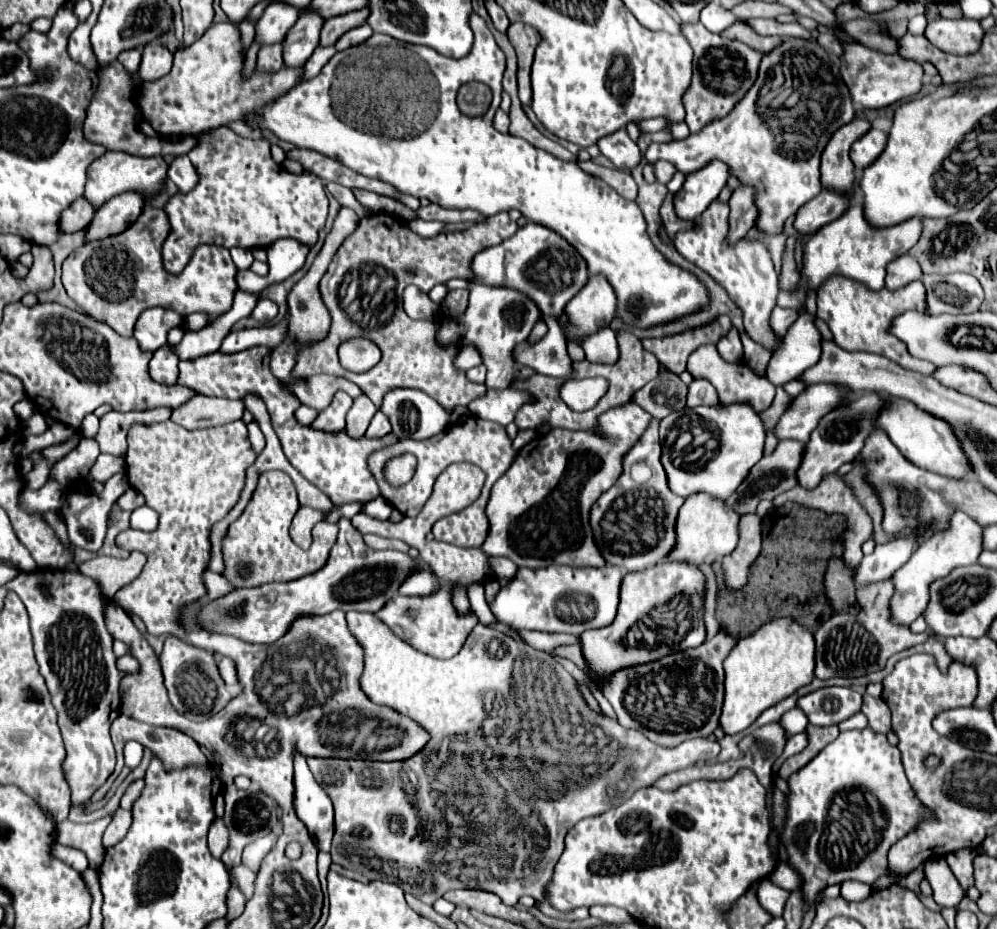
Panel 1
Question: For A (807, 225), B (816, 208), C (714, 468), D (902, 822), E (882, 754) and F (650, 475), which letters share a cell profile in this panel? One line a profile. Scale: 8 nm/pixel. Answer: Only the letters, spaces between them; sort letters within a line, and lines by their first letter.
A B
C
D E
F

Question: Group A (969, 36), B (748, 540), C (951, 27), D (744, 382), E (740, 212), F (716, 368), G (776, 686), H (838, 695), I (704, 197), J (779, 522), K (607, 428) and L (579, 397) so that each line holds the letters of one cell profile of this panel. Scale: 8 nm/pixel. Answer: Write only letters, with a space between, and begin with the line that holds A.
A C
B
D F
E
G
H
I
J
K
L

